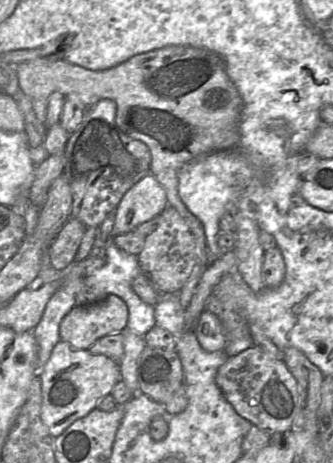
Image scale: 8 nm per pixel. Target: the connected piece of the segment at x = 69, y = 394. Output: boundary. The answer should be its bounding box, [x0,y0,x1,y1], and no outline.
[40,340,121,438]

